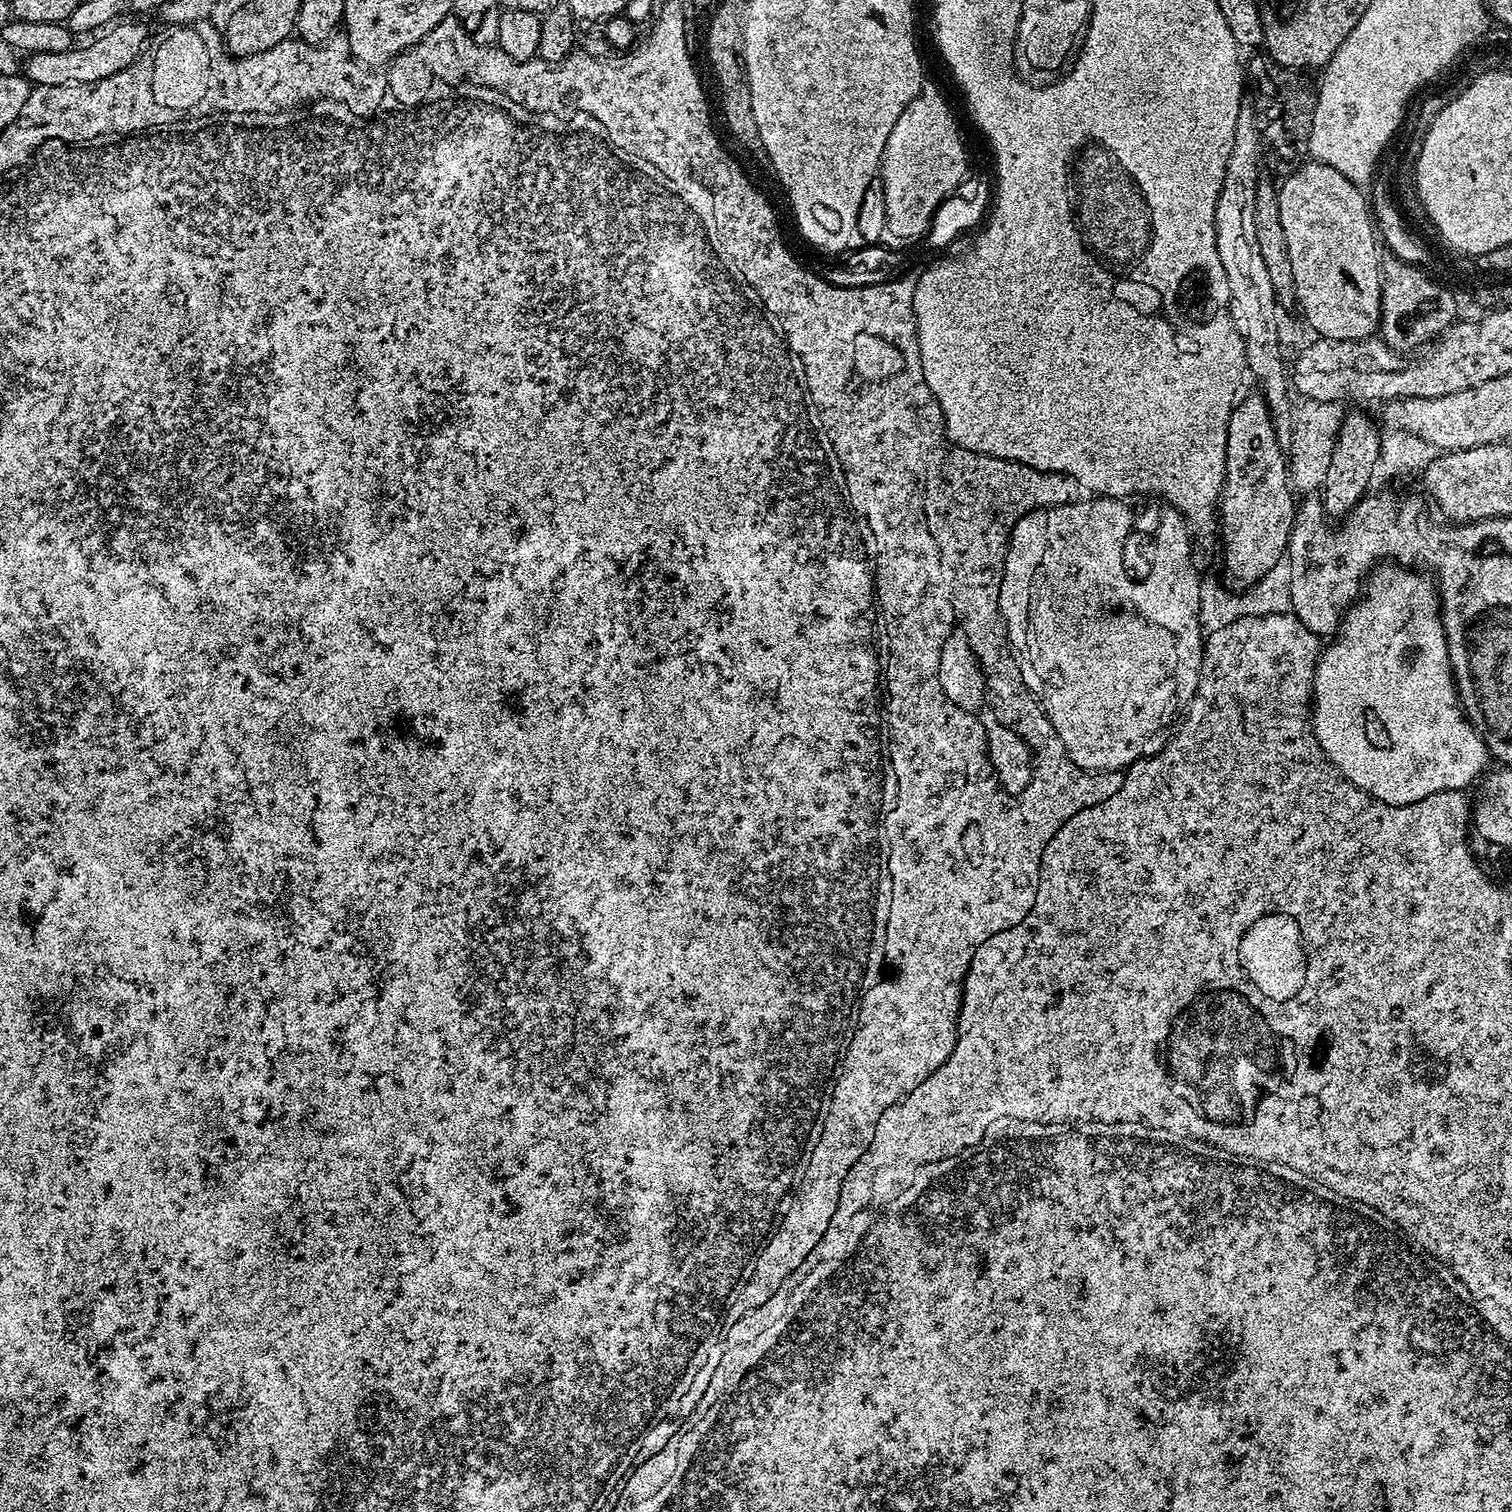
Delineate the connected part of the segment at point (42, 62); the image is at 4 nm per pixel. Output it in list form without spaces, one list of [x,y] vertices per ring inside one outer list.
[[[117,23],[111,30],[92,38],[97,38],[97,40],[90,41],[85,48],[73,46],[70,50],[62,50],[62,54],[28,56],[22,64],[24,79],[32,86],[93,84],[102,78],[110,78],[114,74],[126,70],[140,57],[141,52],[149,43],[150,35],[148,36],[148,28],[144,24],[119,24]]]

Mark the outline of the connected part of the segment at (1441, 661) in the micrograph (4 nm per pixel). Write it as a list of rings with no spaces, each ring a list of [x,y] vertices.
[[[1380,562],[1373,567],[1366,583],[1362,588],[1362,595],[1356,603],[1344,613],[1339,628],[1334,633],[1333,644],[1325,643],[1312,678],[1312,699],[1310,701],[1310,731],[1316,737],[1318,746],[1324,751],[1333,768],[1355,788],[1361,788],[1367,796],[1375,800],[1386,802],[1390,806],[1406,806],[1414,802],[1422,802],[1422,798],[1430,798],[1430,794],[1439,792],[1458,792],[1468,790],[1489,767],[1490,753],[1484,745],[1484,740],[1474,730],[1474,726],[1464,715],[1460,706],[1460,698],[1456,694],[1456,682],[1452,679],[1450,654],[1446,646],[1444,623],[1440,617],[1440,597],[1435,583],[1431,579],[1423,580],[1419,571],[1395,562]]]

